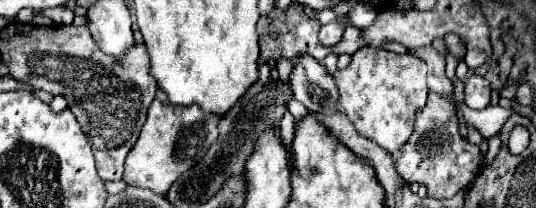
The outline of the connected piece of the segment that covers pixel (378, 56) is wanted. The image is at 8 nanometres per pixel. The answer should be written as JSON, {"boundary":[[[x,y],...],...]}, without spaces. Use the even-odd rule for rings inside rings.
{"boundary":[[[363,47],[359,49],[353,57],[351,63],[345,69],[335,71],[335,83],[339,87],[341,99],[339,105],[343,107],[345,115],[349,117],[349,121],[357,127],[357,131],[375,141],[377,145],[381,145],[383,149],[387,149],[389,153],[395,153],[401,149],[401,145],[411,137],[413,133],[413,123],[415,123],[415,113],[417,109],[421,109],[427,103],[427,65],[405,53],[405,55],[397,55],[385,49],[371,49],[371,47]]]}

